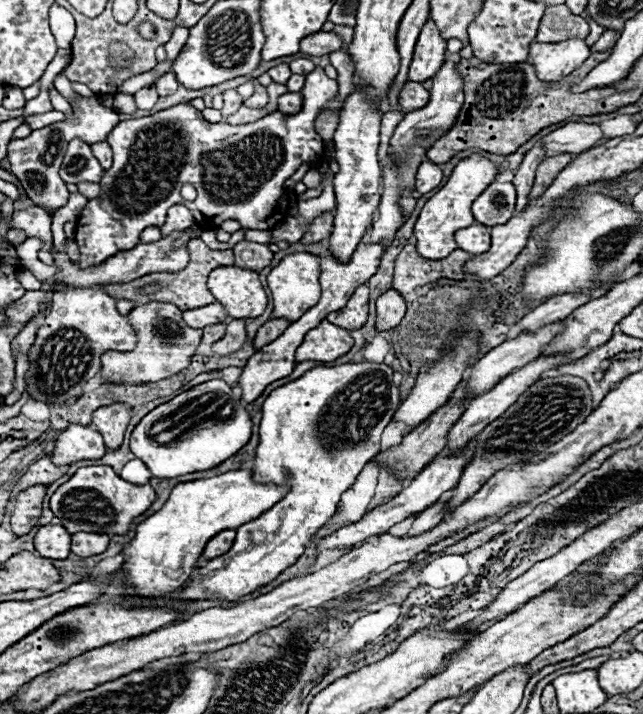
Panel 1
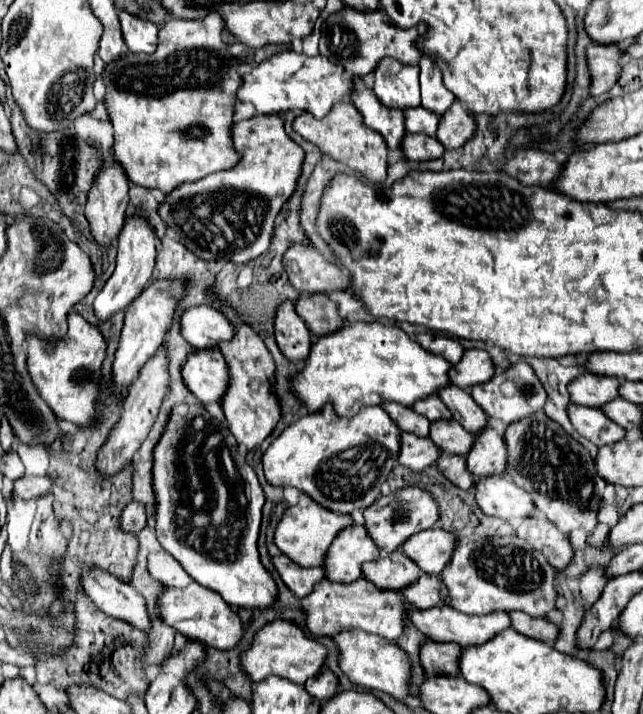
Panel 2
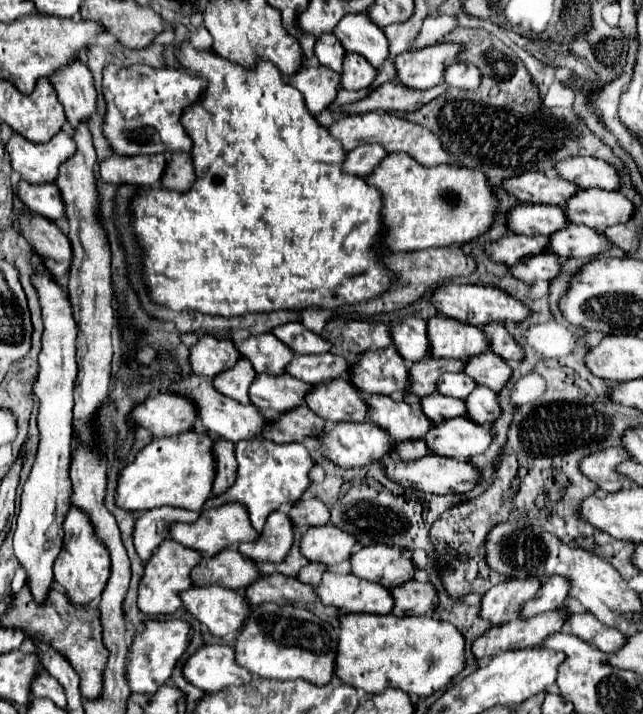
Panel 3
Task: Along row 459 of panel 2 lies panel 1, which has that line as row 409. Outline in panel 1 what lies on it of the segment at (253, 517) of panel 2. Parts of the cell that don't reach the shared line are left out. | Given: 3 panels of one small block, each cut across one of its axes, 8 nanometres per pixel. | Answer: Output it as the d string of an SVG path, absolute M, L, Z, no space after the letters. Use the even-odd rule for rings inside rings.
M208 380L148 412L132 432L130 450L146 464L152 476L176 478L222 464L250 440L250 430L250 416L232 394L232 388L222 380ZM164 418L170 418L168 428L152 428Z

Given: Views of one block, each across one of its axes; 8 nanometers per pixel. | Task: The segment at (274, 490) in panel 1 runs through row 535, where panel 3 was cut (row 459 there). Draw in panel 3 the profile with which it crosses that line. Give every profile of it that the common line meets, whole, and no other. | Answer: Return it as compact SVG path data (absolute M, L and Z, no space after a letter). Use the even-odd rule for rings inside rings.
M194 428L176 436L154 438L136 454L136 460L120 472L116 488L116 506L134 512L152 510L158 506L180 506L186 510L200 512L212 494L210 490L214 476L214 438L206 430Z

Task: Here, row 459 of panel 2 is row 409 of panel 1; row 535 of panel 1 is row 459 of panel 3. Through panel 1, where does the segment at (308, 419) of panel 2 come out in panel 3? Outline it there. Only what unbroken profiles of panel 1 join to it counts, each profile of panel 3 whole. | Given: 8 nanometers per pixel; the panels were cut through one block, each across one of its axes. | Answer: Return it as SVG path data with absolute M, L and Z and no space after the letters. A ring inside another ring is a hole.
M250 438L236 444L236 460L238 460L238 476L234 486L220 498L210 498L204 508L220 506L224 502L240 502L248 508L252 526L260 532L266 524L266 518L278 510L282 504L294 504L308 490L310 470L316 464L310 456L308 448L300 442L292 444L276 444L266 438Z

